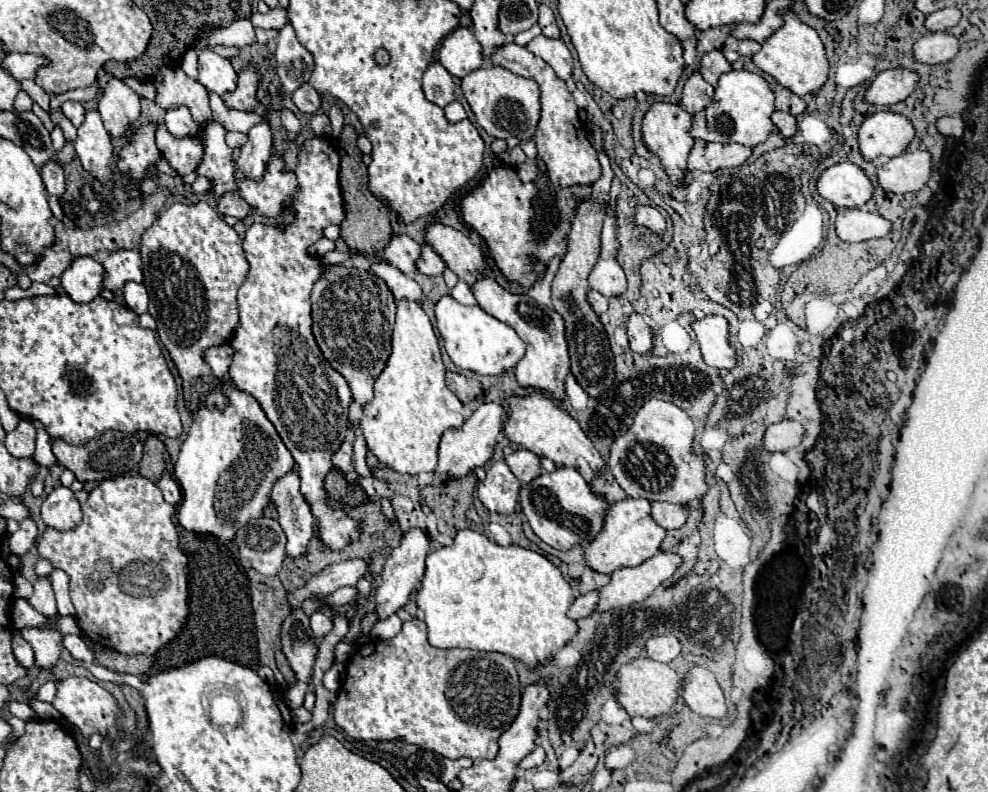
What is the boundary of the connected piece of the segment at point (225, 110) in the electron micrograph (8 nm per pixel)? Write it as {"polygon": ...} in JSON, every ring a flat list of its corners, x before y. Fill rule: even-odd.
{"polygon":[[210,93,210,107,214,113,214,121,220,123,228,131,248,133,248,129,252,129,252,125,262,121,262,117,256,111,238,111,238,109,226,107,222,97,218,97,216,93]]}

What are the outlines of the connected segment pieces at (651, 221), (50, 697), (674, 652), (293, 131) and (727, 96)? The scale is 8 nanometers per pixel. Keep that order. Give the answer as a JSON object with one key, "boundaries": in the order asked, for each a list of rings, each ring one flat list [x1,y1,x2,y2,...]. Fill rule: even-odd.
{"boundaries":[[[636,205,634,209,634,223,638,227,646,227,648,231,654,231,658,235,666,233,666,221,660,215,660,211,656,207,650,205]],[[48,681,48,683,44,683,44,685,38,689,36,699,38,699,38,701,48,701,48,703,52,703,52,701,54,701,54,695,56,695,56,683,54,683,54,681]],[[672,633,658,635,658,637,652,637,646,641,648,657,654,661,662,661,662,663,670,663,672,659,676,659,680,649,682,649,682,645,680,645,678,637]],[[282,109,280,111,280,121,282,121,282,129,286,133,286,141,294,141,300,135,300,129,302,129,298,117,292,111]],[[732,69,720,75,714,93,714,103,704,111,706,129,694,125,692,137,716,143,742,143,756,147,758,143,766,141,768,135,774,131,774,123,770,119,772,113,774,113,774,91,770,83,758,73,750,73,746,69,740,71]]]}

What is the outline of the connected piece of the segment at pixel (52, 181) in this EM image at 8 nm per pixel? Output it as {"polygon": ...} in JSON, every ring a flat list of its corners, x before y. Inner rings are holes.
{"polygon":[[48,161,48,165,44,165,44,169,40,169,40,175,42,175,44,185,46,185,46,191,48,191,50,209,52,209,52,213,54,213,54,217,56,217,58,221,62,221,64,209,62,209,62,205,60,205,60,197,62,197,62,193,66,191,62,167,60,167,56,161]]}

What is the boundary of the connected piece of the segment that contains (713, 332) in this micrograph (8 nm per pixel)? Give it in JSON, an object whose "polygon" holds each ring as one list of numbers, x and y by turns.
{"polygon":[[708,315,692,323,696,337,700,341,702,357,710,367,732,369,736,367,736,351,730,347,728,321,720,315]]}

